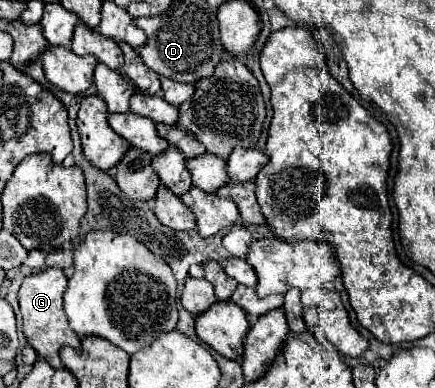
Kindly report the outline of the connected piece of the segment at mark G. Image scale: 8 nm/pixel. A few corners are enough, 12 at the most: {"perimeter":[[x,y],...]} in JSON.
{"perimeter":[[63,269],[27,275],[17,293],[23,333],[55,369],[81,347],[63,311]]}

